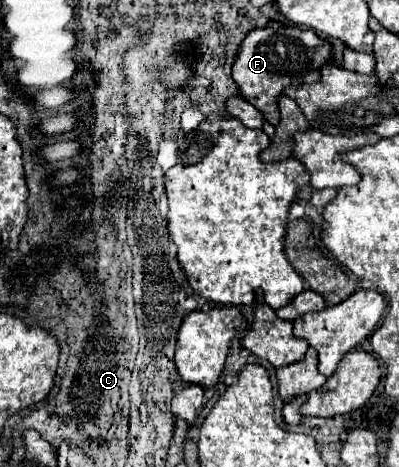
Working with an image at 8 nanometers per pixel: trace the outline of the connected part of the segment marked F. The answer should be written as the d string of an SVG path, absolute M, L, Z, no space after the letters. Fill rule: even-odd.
M297 27L253 29L239 47L239 53L233 63L233 79L241 95L251 105L255 105L271 125L277 125L279 109L275 101L283 93L285 85L315 83L319 79L319 69L325 65L329 57L331 57L331 45L325 39L319 39L317 33L313 31Z

